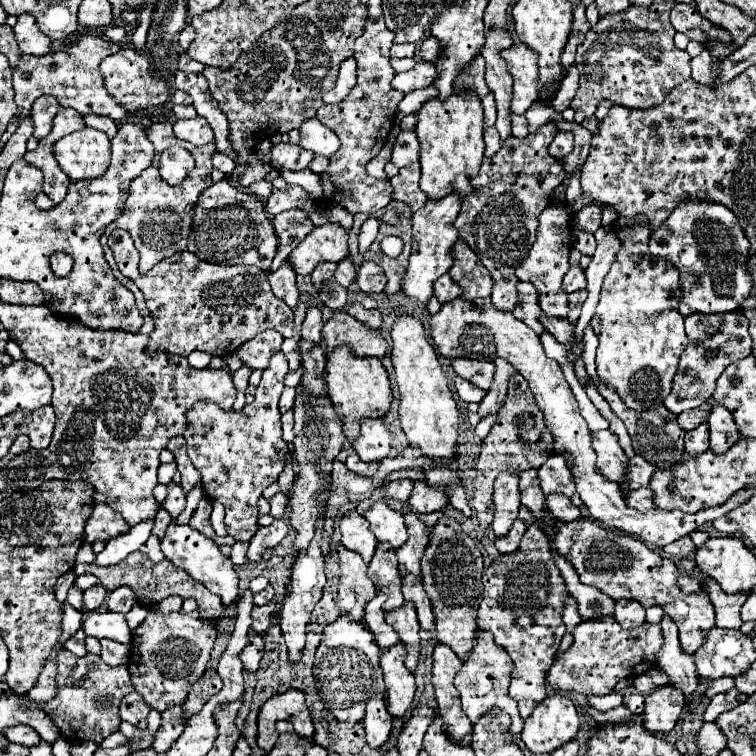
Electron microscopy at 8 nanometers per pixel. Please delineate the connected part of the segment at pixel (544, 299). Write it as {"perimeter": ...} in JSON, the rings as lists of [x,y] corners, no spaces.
{"perimeter":[[[584,194],[572,204],[560,202],[560,200],[550,202],[542,210],[542,214],[538,216],[540,224],[538,224],[538,230],[536,230],[536,242],[532,244],[526,260],[516,268],[516,278],[520,282],[534,284],[534,288],[538,290],[540,308],[544,312],[548,312],[550,316],[566,318],[566,314],[568,314],[568,296],[562,292],[562,278],[566,276],[566,272],[570,268],[568,254],[570,254],[570,248],[572,248],[572,240],[570,240],[570,236],[572,236],[572,216],[578,212],[578,208],[584,208],[586,204],[598,204],[602,208],[606,206],[606,204],[600,204],[600,200],[592,200],[592,196],[584,196]]]}

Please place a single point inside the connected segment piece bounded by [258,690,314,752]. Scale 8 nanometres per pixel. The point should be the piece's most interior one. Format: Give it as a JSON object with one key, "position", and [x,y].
{"position":[290,706]}

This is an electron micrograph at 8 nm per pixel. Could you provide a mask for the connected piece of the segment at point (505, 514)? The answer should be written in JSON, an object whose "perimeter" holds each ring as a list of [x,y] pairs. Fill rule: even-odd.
{"perimeter":[[[502,472],[494,482],[494,506],[496,514],[492,520],[494,534],[506,536],[512,528],[512,522],[520,510],[520,488],[518,488],[518,474]]]}

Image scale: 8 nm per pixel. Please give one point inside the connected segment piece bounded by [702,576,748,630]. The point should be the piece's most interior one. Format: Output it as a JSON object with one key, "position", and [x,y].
{"position":[727,606]}

